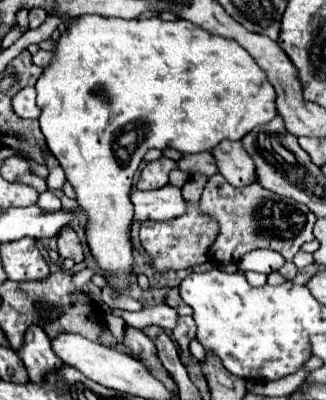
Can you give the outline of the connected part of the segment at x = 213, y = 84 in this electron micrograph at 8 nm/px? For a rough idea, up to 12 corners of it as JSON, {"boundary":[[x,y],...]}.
{"boundary":[[79,16],[35,84],[113,298],[149,148],[277,116],[237,40]]}

